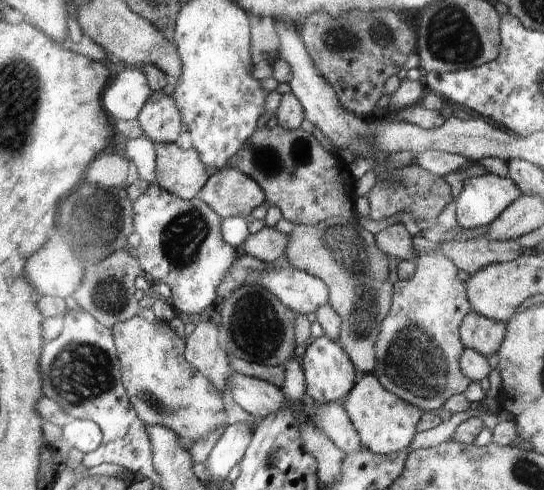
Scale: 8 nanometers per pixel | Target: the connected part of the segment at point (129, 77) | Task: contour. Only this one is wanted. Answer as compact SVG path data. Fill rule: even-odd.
M126 66L106 87L101 100L102 109L113 121L137 120L150 93L142 68Z

